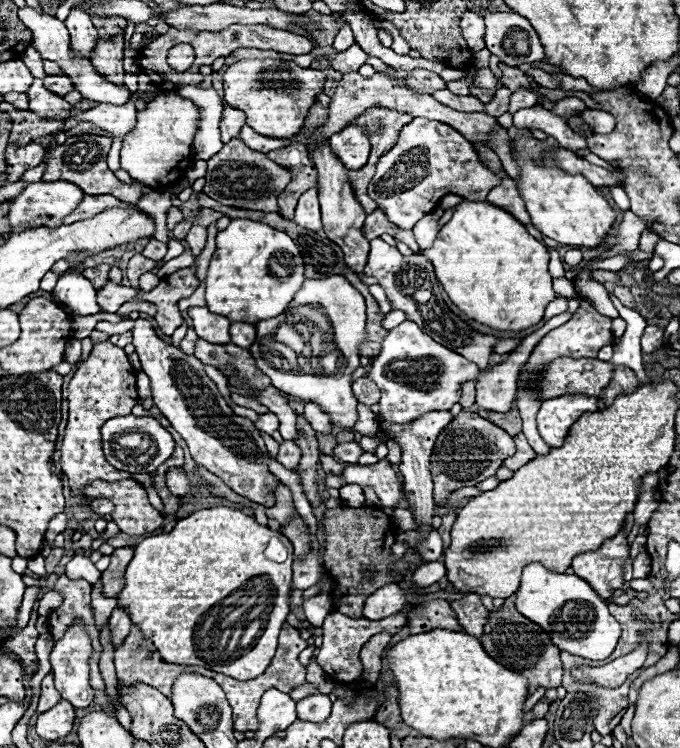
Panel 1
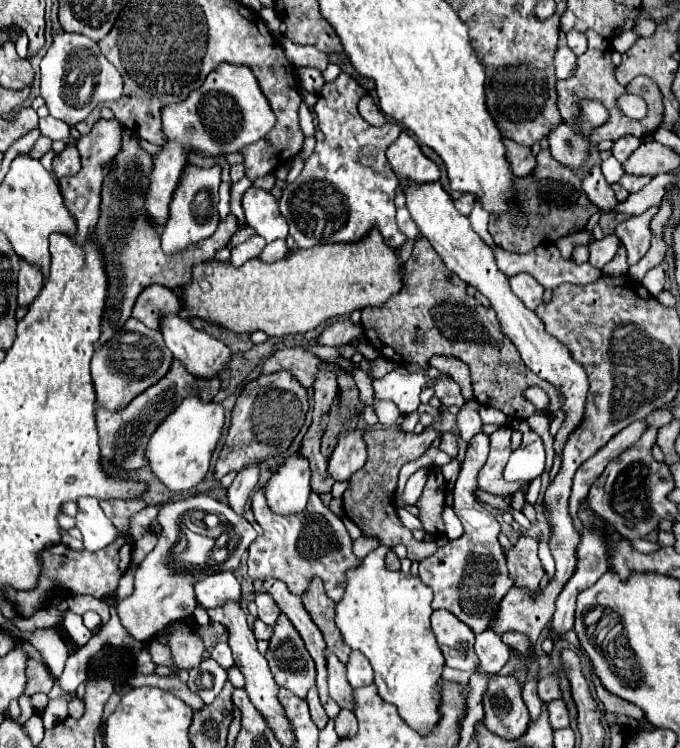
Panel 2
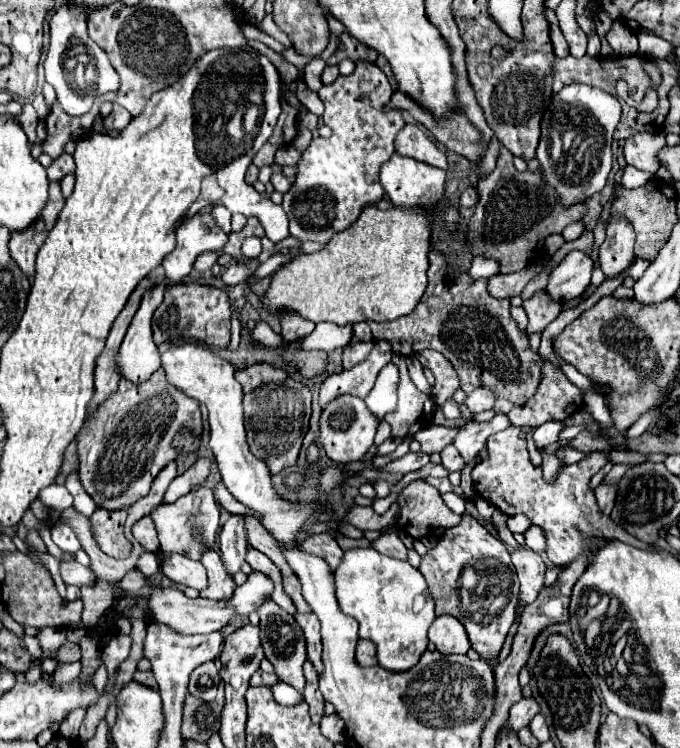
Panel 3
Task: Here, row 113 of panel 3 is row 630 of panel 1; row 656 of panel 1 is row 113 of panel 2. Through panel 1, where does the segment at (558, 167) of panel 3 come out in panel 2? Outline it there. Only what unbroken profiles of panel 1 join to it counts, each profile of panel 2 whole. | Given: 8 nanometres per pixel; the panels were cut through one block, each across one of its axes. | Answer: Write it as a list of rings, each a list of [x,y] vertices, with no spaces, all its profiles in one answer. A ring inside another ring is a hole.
[[[584,100],[584,102],[582,102],[580,128],[582,128],[586,134],[588,134],[592,128],[600,126],[606,118],[608,118],[608,112],[606,112],[606,108],[604,108],[600,102],[596,102],[596,100],[592,100],[592,102]]]

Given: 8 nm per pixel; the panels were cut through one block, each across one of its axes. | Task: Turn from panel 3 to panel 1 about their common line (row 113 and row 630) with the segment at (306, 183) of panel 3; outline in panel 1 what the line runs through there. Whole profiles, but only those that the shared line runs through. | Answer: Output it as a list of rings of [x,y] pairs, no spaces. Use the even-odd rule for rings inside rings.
[[[331,612],[324,620],[322,625],[322,646],[318,648],[318,654],[316,654],[316,662],[322,666],[322,670],[326,672],[326,676],[336,682],[336,684],[350,684],[354,682],[360,674],[362,674],[362,664],[360,664],[360,648],[374,636],[374,634],[380,634],[380,632],[400,632],[402,626],[406,624],[404,622],[404,614],[394,614],[394,616],[388,616],[384,620],[368,620],[368,618],[360,618],[360,620],[354,620],[354,618],[348,618],[344,614],[338,614],[338,612]]]

